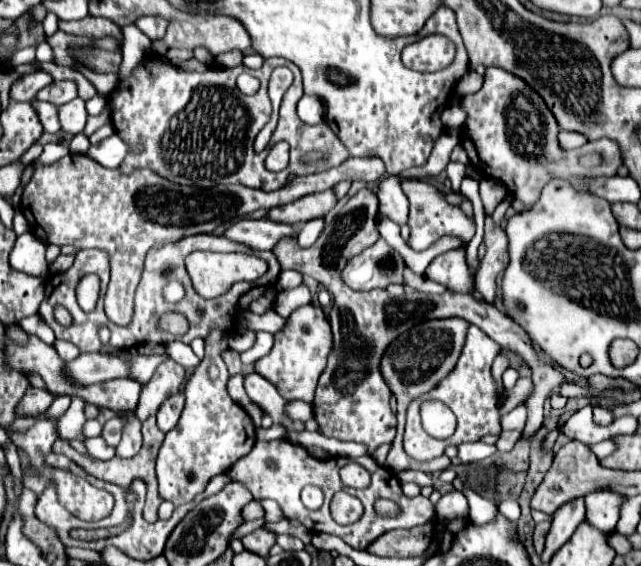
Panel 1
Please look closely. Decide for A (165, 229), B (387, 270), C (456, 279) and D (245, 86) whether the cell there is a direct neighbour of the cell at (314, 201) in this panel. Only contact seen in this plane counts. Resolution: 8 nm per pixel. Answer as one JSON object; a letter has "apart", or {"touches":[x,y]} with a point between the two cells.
{"A":{"touches":[300,198]},"B":"apart","C":"apart","D":"apart"}

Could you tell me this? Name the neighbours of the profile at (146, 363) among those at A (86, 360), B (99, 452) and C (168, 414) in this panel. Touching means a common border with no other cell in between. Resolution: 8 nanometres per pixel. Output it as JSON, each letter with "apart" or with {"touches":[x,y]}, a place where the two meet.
{"A":{"touches":[128,361]},"B":"apart","C":"apart"}

